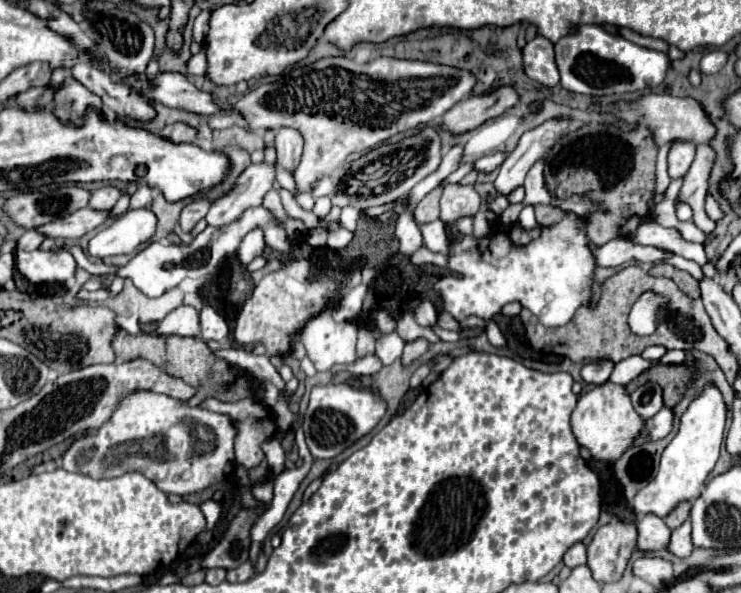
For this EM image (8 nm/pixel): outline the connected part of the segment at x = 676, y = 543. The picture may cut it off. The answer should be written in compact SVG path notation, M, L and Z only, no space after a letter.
M683 521L677 529L671 531L671 541L667 545L667 549L677 555L677 557L687 557L693 551L691 545L691 523Z

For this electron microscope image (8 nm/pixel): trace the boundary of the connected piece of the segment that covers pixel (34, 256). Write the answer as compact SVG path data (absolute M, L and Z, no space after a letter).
M17 251L15 253L17 269L31 283L65 283L75 277L77 263L69 251L45 253L45 251Z

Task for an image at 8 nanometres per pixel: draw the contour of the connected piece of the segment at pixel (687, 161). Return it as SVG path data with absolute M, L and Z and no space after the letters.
M675 139L669 149L669 157L667 157L669 177L671 179L685 177L693 159L695 159L695 143L685 141L685 139Z

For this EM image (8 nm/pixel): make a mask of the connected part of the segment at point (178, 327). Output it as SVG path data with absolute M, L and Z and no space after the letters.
M181 305L171 311L159 325L157 335L179 335L179 337L201 337L199 311L189 305Z

